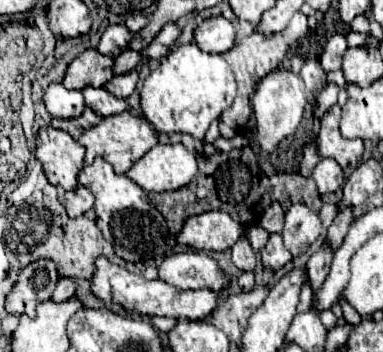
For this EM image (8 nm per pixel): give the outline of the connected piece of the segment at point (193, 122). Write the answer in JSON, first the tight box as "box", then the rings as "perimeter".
{"box":[140,43,236,141],"perimeter":[[[196,43],[176,45],[146,77],[140,91],[142,113],[156,131],[188,133],[200,141],[204,139],[212,119],[220,117],[220,113],[232,105],[234,97],[236,81],[224,57],[204,53]]]}

